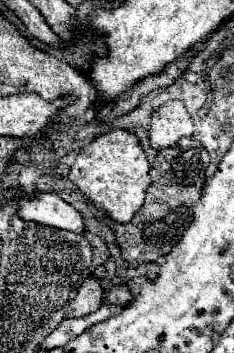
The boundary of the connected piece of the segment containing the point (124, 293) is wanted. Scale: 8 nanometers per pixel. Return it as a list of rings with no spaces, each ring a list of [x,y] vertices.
[[[115,286],[107,292],[107,300],[111,304],[121,304],[121,306],[127,306],[127,302],[131,302],[135,296],[133,292],[127,288],[127,286]]]

